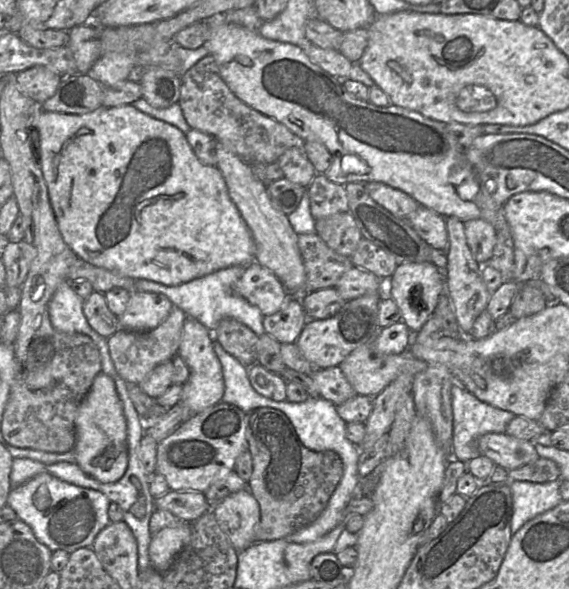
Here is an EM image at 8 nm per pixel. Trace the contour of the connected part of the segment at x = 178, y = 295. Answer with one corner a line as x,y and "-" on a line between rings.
242,265
230,266
176,286
146,279
136,279
135,291
164,294
188,316
192,316
204,324
212,332
212,335
222,319
233,318
248,326
256,335
261,336
265,333
264,315
257,306
249,303
234,290
235,283
240,279
245,269
246,266

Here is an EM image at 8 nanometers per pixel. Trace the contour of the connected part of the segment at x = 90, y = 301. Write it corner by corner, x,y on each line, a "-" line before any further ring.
93,291
84,300
83,310
90,326
106,338
120,328
119,318
110,311
105,293

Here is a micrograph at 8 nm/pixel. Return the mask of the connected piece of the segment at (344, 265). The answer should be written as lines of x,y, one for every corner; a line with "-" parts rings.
316,233
298,235
298,247
305,269
305,293
311,293
320,289
333,288
338,279
346,271
354,267
350,257
340,255
333,251

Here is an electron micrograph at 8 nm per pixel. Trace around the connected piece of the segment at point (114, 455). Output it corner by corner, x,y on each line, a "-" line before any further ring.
100,372
79,404
76,419
75,454
77,465
88,475
102,483
120,480
128,465
127,422
123,404
113,378

